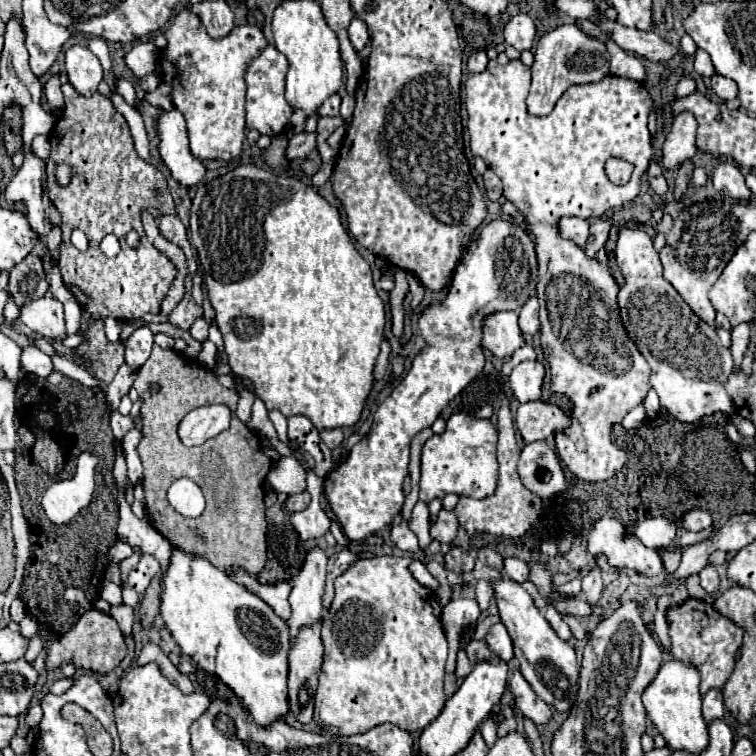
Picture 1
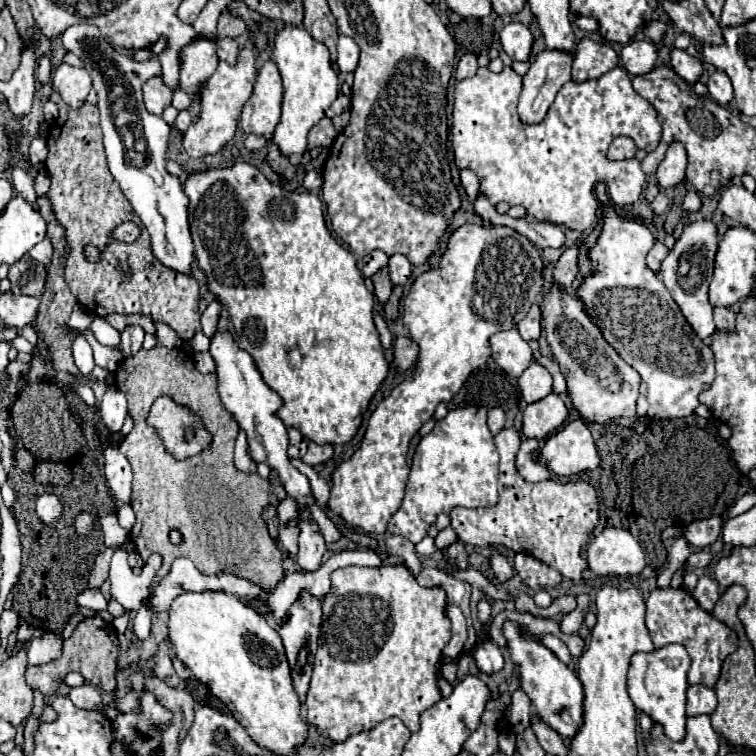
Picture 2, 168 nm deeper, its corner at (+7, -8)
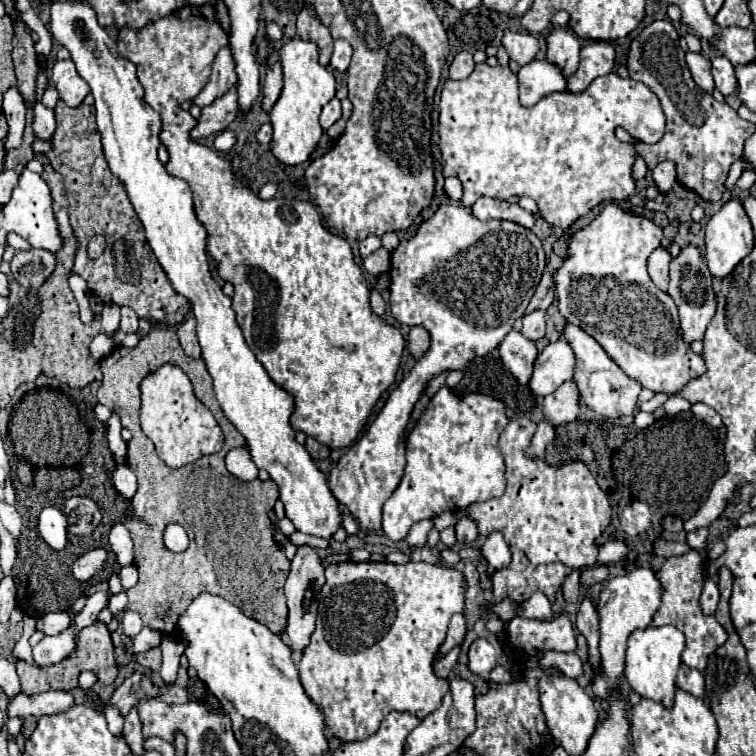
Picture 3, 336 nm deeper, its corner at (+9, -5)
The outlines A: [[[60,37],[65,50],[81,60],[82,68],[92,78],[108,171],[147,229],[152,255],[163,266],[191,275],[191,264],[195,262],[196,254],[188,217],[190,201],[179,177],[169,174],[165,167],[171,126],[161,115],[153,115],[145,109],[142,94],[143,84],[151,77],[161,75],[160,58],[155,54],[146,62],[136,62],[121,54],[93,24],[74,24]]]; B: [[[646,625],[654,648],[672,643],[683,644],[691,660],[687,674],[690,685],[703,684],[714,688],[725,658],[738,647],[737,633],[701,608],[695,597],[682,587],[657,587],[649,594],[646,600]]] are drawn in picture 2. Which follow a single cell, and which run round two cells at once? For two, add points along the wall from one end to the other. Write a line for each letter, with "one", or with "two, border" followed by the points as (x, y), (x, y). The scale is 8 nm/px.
A: one
B: one

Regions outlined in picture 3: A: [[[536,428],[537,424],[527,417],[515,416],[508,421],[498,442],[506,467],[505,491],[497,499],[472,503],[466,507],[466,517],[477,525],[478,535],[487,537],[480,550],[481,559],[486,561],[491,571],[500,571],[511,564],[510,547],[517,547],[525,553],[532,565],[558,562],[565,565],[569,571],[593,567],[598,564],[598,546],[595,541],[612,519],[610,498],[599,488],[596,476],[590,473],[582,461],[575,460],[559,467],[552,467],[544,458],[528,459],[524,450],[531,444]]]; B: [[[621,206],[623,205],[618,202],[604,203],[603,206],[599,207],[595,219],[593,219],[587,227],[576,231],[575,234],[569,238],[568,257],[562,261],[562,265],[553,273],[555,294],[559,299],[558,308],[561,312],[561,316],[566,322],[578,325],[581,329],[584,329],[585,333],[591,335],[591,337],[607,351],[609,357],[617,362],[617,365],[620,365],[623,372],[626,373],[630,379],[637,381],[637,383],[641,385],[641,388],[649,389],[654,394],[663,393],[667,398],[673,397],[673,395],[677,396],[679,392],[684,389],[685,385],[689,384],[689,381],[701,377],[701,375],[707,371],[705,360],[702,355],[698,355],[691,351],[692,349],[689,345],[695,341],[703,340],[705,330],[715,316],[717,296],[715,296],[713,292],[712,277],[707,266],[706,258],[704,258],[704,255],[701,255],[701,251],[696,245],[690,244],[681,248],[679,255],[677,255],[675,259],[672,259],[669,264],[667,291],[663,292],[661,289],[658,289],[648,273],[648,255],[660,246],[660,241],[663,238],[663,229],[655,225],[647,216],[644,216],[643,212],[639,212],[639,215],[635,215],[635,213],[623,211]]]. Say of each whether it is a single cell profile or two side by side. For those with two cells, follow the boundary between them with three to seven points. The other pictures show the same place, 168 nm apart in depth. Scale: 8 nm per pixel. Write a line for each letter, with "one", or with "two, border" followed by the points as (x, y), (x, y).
A: two, border (486, 536), (497, 530), (510, 546)
B: two, border (666, 291), (677, 309), (682, 336), (690, 343)

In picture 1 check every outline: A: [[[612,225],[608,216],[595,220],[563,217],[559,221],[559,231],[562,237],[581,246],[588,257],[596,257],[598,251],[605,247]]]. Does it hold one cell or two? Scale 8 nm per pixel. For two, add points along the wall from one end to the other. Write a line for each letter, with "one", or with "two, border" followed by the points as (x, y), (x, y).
A: two, border (590, 220), (589, 236), (583, 248)

